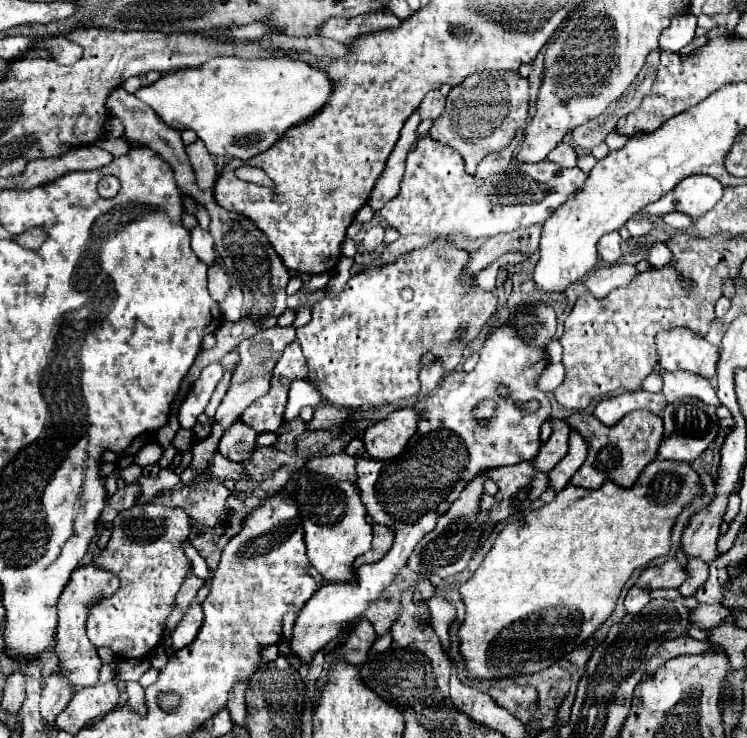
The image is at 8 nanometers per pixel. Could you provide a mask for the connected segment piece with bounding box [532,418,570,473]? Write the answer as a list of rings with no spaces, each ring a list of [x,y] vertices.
[[[551,419],[552,434],[546,443],[542,443],[540,453],[536,455],[536,459],[532,459],[532,463],[536,463],[536,467],[540,467],[540,471],[548,473],[554,469],[554,465],[558,461],[562,461],[568,453],[568,435],[570,435],[570,427],[566,421],[562,419]]]

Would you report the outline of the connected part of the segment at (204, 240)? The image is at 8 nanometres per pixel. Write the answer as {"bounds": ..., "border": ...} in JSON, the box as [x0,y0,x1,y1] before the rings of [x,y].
{"bounds":[192,225,214,265],"border":[[[196,225],[192,231],[192,249],[194,253],[200,257],[200,261],[204,261],[206,265],[214,265],[214,243],[208,231],[204,231],[200,225]]]}

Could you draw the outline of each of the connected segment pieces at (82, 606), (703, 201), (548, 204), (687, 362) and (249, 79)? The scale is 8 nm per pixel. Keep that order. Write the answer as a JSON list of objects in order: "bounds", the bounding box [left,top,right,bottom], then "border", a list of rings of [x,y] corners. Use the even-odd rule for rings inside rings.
[{"bounds":[56,565,120,685],"border":[[[94,565],[88,567],[80,567],[72,573],[70,583],[64,587],[62,595],[60,595],[60,605],[58,605],[58,631],[56,631],[56,655],[58,655],[58,667],[60,671],[64,671],[66,675],[72,673],[80,673],[82,675],[82,685],[96,685],[98,683],[98,673],[102,667],[102,661],[96,653],[96,647],[92,647],[90,639],[86,637],[86,617],[88,611],[94,603],[98,603],[100,599],[106,599],[110,595],[116,593],[120,581],[116,575],[96,569]]]},{"bounds":[642,175,722,219],"border":[[[692,175],[680,181],[674,191],[664,195],[660,201],[642,209],[642,215],[666,215],[672,211],[680,211],[698,219],[700,215],[708,213],[720,199],[722,199],[722,183],[712,179],[710,175]]]},{"bounds":[382,135,586,239],"border":[[[430,135],[420,137],[414,145],[414,149],[408,153],[406,159],[406,175],[400,187],[400,193],[388,201],[382,209],[384,219],[388,225],[396,227],[400,235],[466,235],[470,239],[478,237],[494,237],[498,233],[508,233],[518,227],[528,227],[534,223],[544,223],[562,203],[566,203],[574,193],[578,193],[580,185],[584,185],[586,175],[578,169],[564,169],[556,167],[556,163],[544,161],[544,163],[520,163],[520,167],[506,167],[488,179],[478,179],[476,173],[468,173],[464,167],[462,155],[438,141],[434,141]]]},{"bounds":[656,327,718,379],"border":[[[676,327],[656,335],[658,363],[666,371],[692,371],[710,379],[716,373],[718,347],[686,327]]]},{"bounds":[136,57,332,159],"border":[[[214,57],[196,69],[174,71],[160,77],[156,83],[140,87],[136,97],[148,103],[156,115],[172,129],[192,129],[212,155],[230,155],[250,159],[272,147],[286,129],[310,119],[320,111],[332,93],[332,81],[326,73],[310,67],[308,63],[276,57],[276,59],[240,59],[240,57]]]}]

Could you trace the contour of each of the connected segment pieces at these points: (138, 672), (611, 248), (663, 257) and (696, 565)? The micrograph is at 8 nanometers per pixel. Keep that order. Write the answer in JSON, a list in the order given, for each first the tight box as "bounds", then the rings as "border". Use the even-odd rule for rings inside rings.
[{"bounds":[116,659,152,683],"border":[[[118,659],[118,663],[116,663],[116,679],[120,679],[122,683],[140,681],[144,671],[148,671],[150,667],[152,667],[150,659]]]},{"bounds":[598,231,622,263],"border":[[[612,231],[612,233],[608,233],[608,235],[604,235],[604,239],[600,239],[600,243],[598,243],[598,255],[606,261],[606,263],[616,263],[618,259],[620,259],[620,255],[622,255],[622,251],[620,251],[620,235],[618,235],[618,231]]]},{"bounds":[648,243,674,269],"border":[[[654,243],[648,251],[648,261],[652,263],[652,267],[662,269],[666,265],[672,265],[674,257],[672,257],[672,251],[664,243]]]},{"bounds":[678,559,709,597],"border":[[[690,559],[686,563],[686,571],[688,571],[688,579],[682,583],[678,591],[683,597],[694,596],[699,587],[706,583],[709,575],[709,566],[700,559]]]}]

